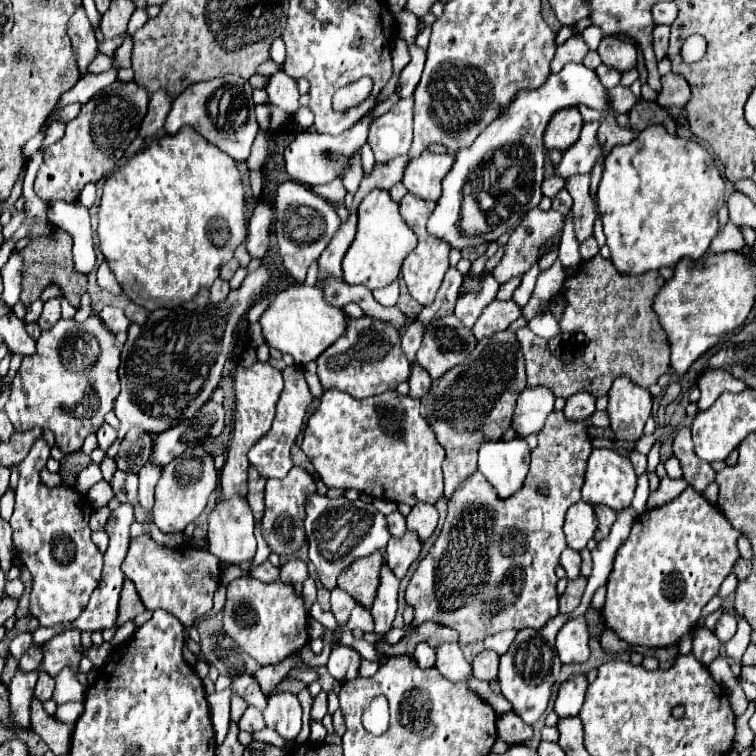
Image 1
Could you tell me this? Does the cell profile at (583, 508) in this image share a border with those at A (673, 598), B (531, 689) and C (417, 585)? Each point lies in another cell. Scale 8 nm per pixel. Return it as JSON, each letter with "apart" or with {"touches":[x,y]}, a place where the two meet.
{"A":"apart","B":"apart","C":{"touches":[564,521]}}

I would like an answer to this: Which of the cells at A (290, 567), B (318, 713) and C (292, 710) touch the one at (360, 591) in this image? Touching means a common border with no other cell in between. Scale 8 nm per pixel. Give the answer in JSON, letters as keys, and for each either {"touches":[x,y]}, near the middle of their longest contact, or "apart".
{"A":"apart","B":"apart","C":"apart"}

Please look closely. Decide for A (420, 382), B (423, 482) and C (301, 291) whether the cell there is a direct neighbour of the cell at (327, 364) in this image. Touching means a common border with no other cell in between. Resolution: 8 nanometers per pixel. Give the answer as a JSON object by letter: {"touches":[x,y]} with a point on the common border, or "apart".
{"A":{"touches":[410,371]},"B":{"touches":[354,396]},"C":{"touches":[336,339]}}

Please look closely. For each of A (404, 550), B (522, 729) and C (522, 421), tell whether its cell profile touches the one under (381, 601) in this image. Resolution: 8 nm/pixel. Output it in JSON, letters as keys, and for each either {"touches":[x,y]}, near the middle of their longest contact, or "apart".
{"A":{"touches":[392,571]},"B":"apart","C":"apart"}

